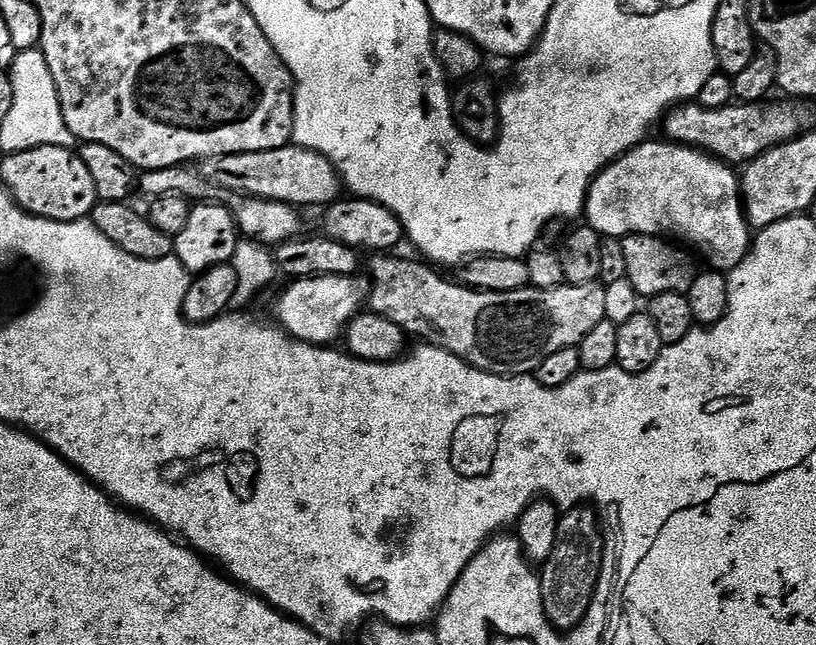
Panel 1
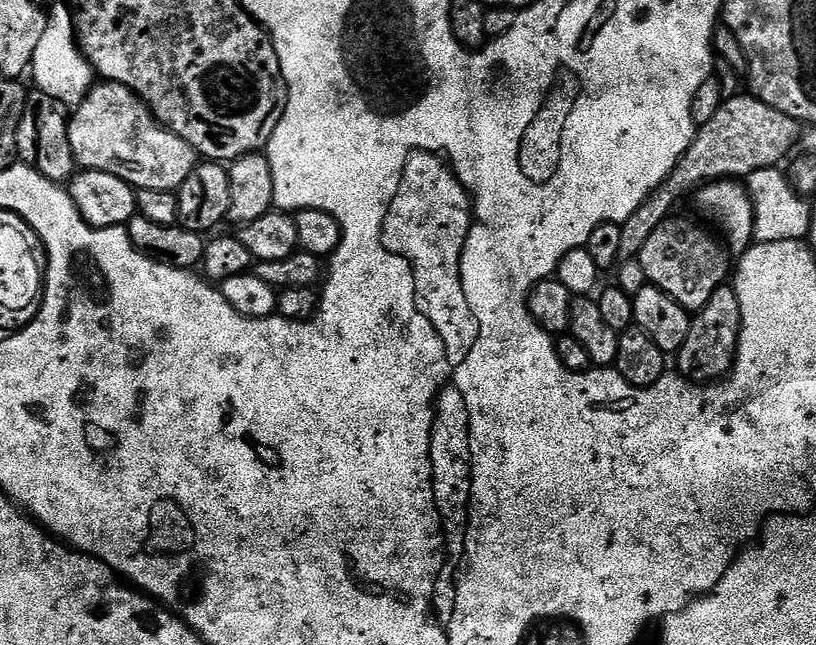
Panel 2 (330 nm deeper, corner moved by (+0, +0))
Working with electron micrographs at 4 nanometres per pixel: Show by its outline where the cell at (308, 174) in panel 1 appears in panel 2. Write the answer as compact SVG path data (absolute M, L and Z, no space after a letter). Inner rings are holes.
M100 82L91 88L84 101L71 113L68 133L72 153L76 156L77 165L81 169L93 168L102 170L106 174L114 174L137 190L145 188L146 190L176 192L182 186L182 182L190 178L190 174L196 169L198 163L197 152L185 140L169 132L153 116L148 105L135 92L121 84Z

